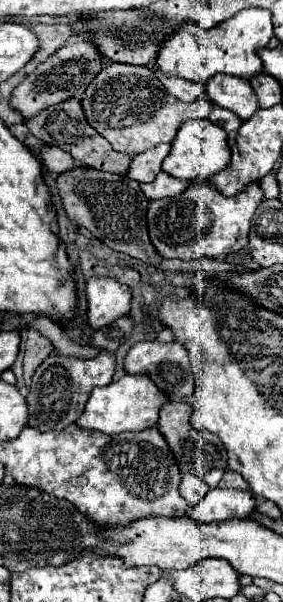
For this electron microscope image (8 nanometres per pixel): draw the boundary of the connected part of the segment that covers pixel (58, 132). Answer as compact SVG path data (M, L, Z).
M65 99L65 101L61 101L53 107L37 113L33 119L25 119L25 125L29 127L29 131L37 139L41 139L47 145L61 147L73 159L77 159L77 161L93 167L93 169L109 171L109 173L117 173L117 175L127 177L127 171L129 171L129 165L131 165L133 157L125 155L125 153L119 153L119 151L113 151L113 147L101 135L97 135L97 131L85 119L81 99Z

